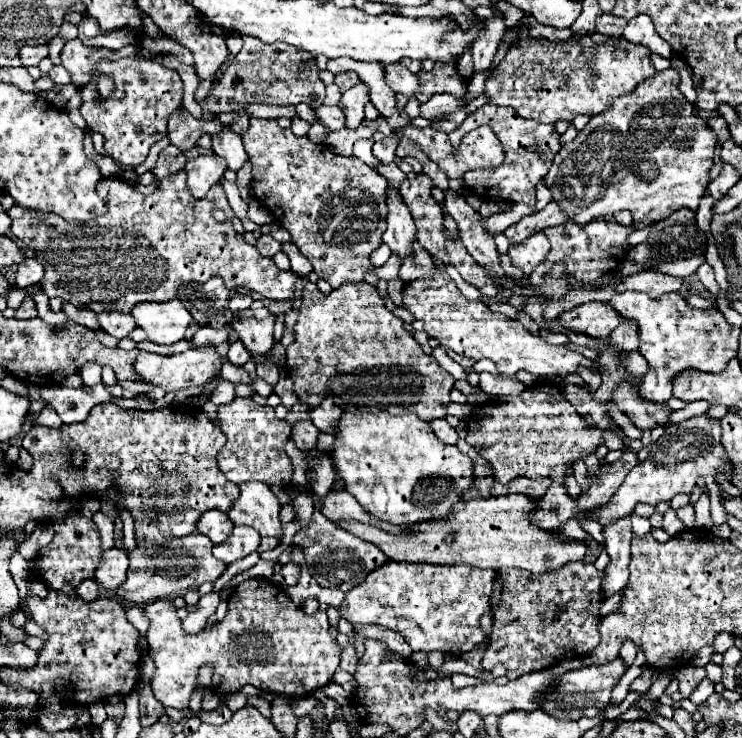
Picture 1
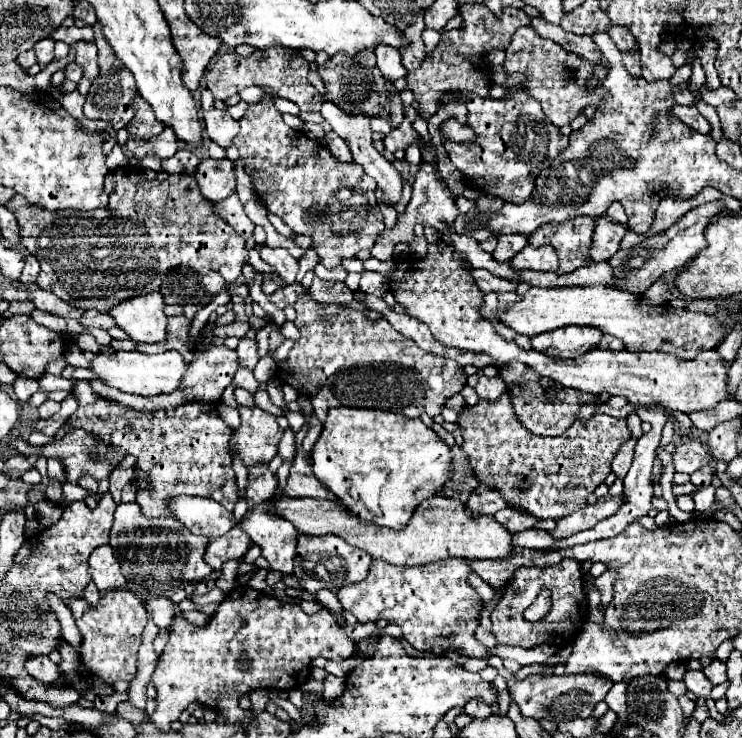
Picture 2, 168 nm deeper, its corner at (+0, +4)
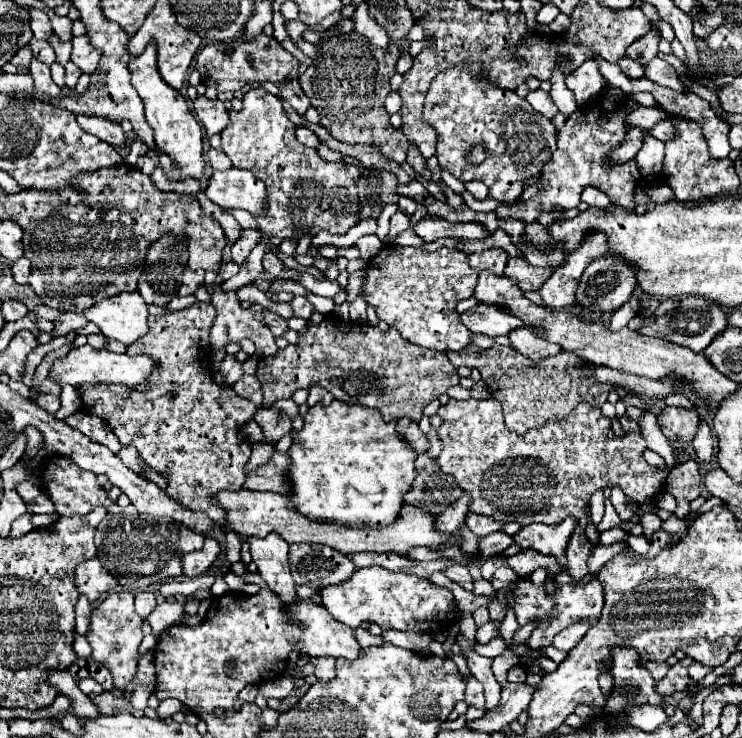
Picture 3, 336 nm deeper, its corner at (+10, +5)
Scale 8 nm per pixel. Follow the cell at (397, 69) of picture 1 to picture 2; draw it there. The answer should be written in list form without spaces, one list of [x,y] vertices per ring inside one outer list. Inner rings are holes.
[[[377,46],[375,56],[383,78],[387,78],[391,84],[399,78],[407,78],[407,68],[401,62],[399,50],[391,50],[391,46]]]

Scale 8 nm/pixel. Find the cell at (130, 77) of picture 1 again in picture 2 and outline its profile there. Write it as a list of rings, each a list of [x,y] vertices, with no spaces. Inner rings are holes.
[[[135,94],[133,102],[131,102],[131,108],[135,110],[135,116],[125,126],[127,132],[129,132],[129,136],[141,138],[141,140],[149,140],[149,138],[153,138],[153,136],[157,136],[157,134],[163,132],[165,124],[155,118],[153,110],[147,108],[147,102],[139,94]]]

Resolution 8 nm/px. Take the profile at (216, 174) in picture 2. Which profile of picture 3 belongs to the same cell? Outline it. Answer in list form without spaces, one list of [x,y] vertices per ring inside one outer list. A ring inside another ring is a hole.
[[[227,169],[227,171],[217,171],[213,173],[211,181],[209,181],[209,187],[205,189],[205,195],[219,207],[223,209],[245,209],[249,211],[253,217],[259,217],[259,215],[265,215],[267,213],[267,193],[265,193],[265,185],[263,181],[257,181],[253,177],[253,173],[249,171],[243,171],[243,169]]]

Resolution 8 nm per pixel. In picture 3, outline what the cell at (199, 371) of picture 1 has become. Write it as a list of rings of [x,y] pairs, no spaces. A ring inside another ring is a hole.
[[[83,345],[83,347],[73,347],[63,359],[53,361],[53,365],[49,369],[49,379],[53,379],[59,385],[73,385],[73,387],[83,385],[83,383],[125,383],[129,387],[135,387],[135,385],[143,383],[151,371],[153,371],[151,357],[117,355],[107,349],[97,351],[91,345]]]

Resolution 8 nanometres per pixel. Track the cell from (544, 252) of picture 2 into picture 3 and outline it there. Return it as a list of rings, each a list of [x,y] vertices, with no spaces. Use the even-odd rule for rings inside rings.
[[[513,257],[507,261],[505,267],[505,275],[511,279],[517,279],[517,283],[521,285],[523,291],[537,291],[541,289],[541,285],[551,277],[553,269],[549,267],[533,267],[529,261],[525,261],[523,257]]]

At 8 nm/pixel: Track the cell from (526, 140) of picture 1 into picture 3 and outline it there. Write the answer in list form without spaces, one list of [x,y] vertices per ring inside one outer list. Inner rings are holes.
[[[473,63],[473,65],[453,65],[449,69],[445,69],[443,73],[439,73],[427,91],[423,117],[429,125],[433,125],[433,129],[439,135],[435,155],[439,159],[441,169],[447,169],[461,183],[467,183],[473,179],[483,181],[489,187],[491,199],[497,199],[501,203],[513,203],[523,191],[521,189],[523,179],[527,179],[531,175],[539,175],[543,165],[551,159],[551,155],[555,151],[557,129],[551,123],[551,119],[533,111],[533,107],[525,99],[521,99],[515,91],[499,89],[497,85],[493,85],[491,81],[485,81],[485,79],[475,79],[475,77],[481,77],[483,69],[485,67],[481,63]],[[477,143],[485,145],[487,159],[481,165],[471,165],[467,161],[467,151]]]

